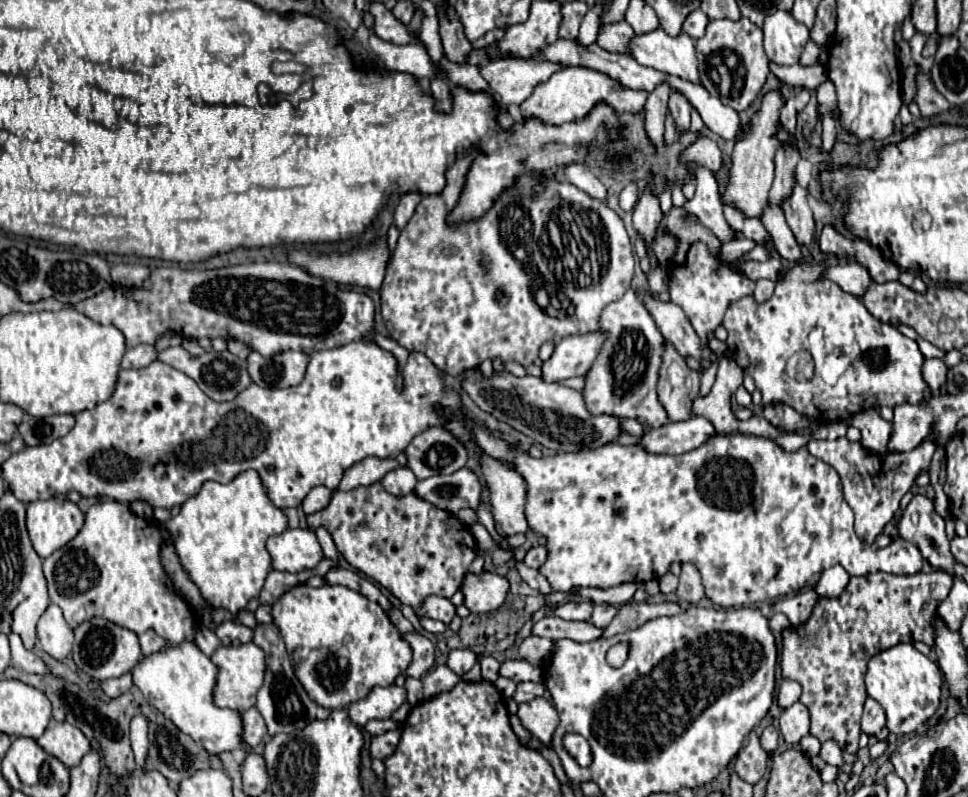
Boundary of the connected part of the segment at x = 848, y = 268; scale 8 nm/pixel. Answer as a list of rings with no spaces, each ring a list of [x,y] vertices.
[[[845,261],[835,267],[829,267],[825,277],[835,281],[845,293],[851,293],[855,297],[863,297],[871,285],[869,271],[857,261]]]

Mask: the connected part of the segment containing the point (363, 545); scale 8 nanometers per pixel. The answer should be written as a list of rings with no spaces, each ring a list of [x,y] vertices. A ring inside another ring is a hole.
[[[381,483],[333,493],[325,509],[307,517],[307,525],[311,529],[325,527],[351,567],[375,579],[413,609],[429,595],[449,599],[461,587],[477,547],[469,527],[453,513],[429,505],[415,493],[393,497]]]

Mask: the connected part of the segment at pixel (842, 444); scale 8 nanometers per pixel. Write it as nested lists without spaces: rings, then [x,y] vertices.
[[[841,437],[835,441],[815,441],[807,445],[807,449],[811,455],[825,461],[839,473],[845,501],[855,513],[855,533],[865,543],[873,543],[875,537],[883,533],[883,527],[893,519],[903,495],[915,485],[915,479],[921,473],[929,471],[929,463],[935,453],[935,443],[923,441],[907,453],[873,453],[865,449],[861,441],[849,441],[847,437]]]

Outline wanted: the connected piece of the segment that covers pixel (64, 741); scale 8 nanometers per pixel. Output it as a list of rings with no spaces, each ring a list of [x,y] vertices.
[[[51,721],[45,733],[37,739],[37,743],[67,767],[77,765],[91,749],[89,739],[81,733],[81,729],[69,725],[67,721]]]

